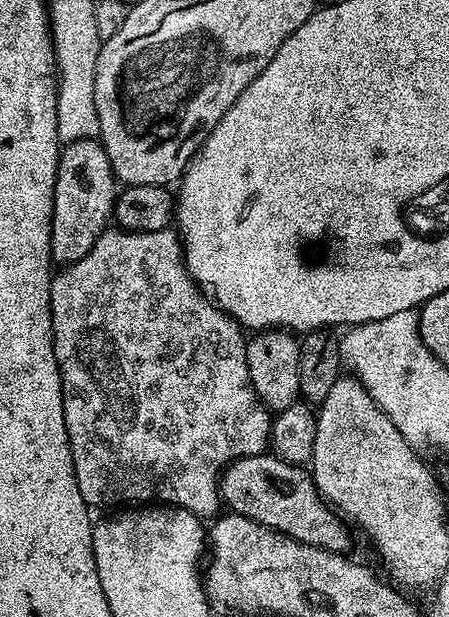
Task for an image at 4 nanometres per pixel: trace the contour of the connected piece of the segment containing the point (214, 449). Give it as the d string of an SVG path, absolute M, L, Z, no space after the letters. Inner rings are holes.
M106 228L81 260L75 260L71 265L58 269L52 275L51 324L55 360L59 364L63 388L63 416L67 424L75 476L85 505L90 508L96 506L117 508L122 504L164 504L187 508L187 512L196 514L202 520L212 519L223 506L219 485L222 470L236 458L266 453L269 446L271 414L258 400L249 379L245 355L247 338L242 326L230 314L226 314L212 297L206 296L202 287L186 274L178 231L173 228L159 232Z

